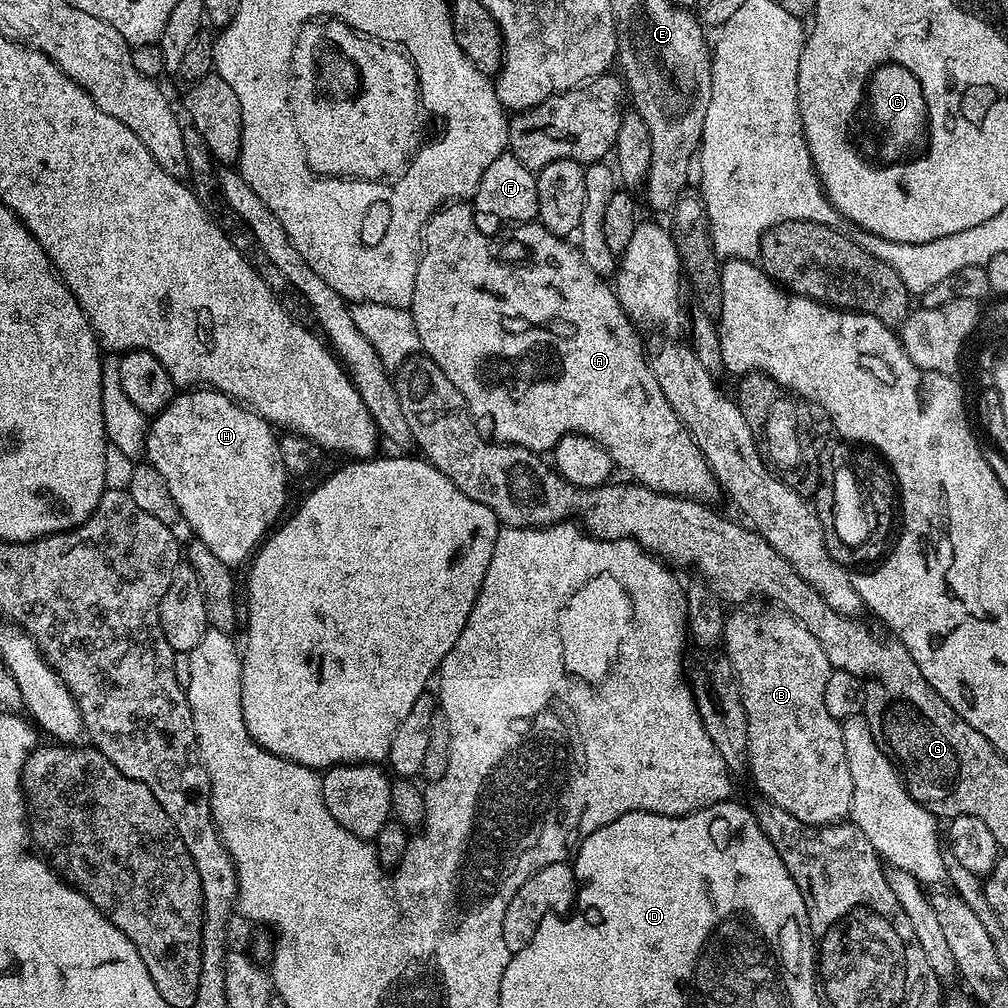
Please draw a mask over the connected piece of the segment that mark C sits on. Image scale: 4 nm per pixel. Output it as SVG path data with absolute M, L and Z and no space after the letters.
M888 64L872 74L866 89L866 102L875 122L884 134L884 150L890 158L905 155L910 148L925 139L928 107L921 83L900 64Z

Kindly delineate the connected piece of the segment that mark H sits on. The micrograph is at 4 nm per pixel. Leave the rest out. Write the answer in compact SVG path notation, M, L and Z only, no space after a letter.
M184 390L173 396L172 401L158 415L151 417L148 425L148 437L144 443L144 456L147 463L152 464L154 470L158 470L158 474L162 474L162 478L166 478L166 486L170 486L170 498L174 498L174 502L178 502L178 510L192 528L195 539L206 542L206 546L210 546L210 551L217 558L222 558L222 562L226 562L229 566L237 566L236 564L242 563L244 559L247 561L257 551L258 545L265 539L269 529L285 515L284 503L288 500L290 474L282 462L280 441L273 425L261 418L258 413L253 412L252 409L244 407L243 404L233 400L230 396L225 396L222 392L215 390Z

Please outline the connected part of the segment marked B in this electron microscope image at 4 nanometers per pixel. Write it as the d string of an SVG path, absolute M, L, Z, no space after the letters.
M736 610L736 612L727 617L724 622L724 635L722 648L725 648L726 659L732 664L732 668L736 671L736 681L740 687L742 694L742 706L744 713L748 719L748 750L746 753L746 768L752 771L752 780L756 783L756 788L761 792L763 799L770 804L782 806L782 810L786 810L790 814L794 814L794 818L798 818L803 824L815 824L823 826L826 824L834 824L843 821L845 817L851 813L852 799L854 798L854 782L850 778L850 762L846 762L846 742L842 742L842 724L836 720L826 710L826 678L830 678L833 666L830 658L826 658L826 650L822 650L822 646L818 642L818 638L814 638L814 634L810 634L810 630L806 630L806 626L802 626L800 620L796 620L793 616L789 616L783 610L775 610L776 612L744 612L748 610Z

